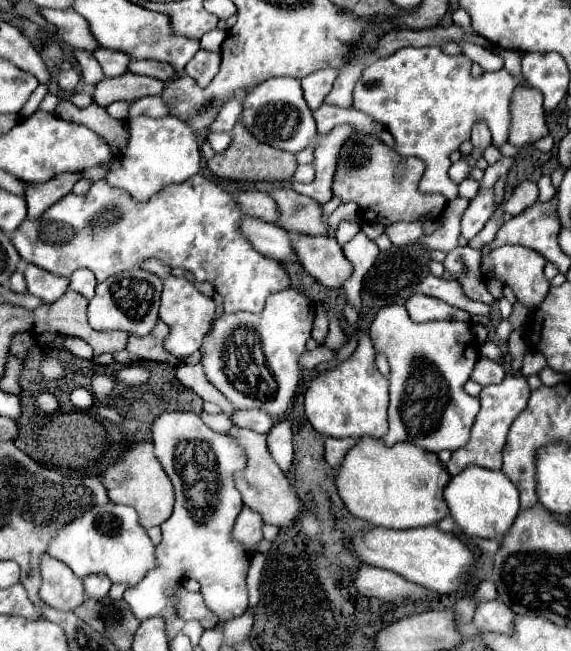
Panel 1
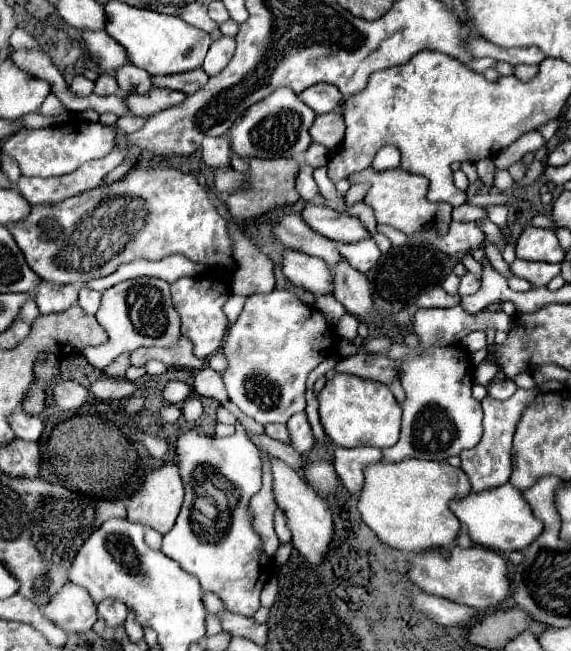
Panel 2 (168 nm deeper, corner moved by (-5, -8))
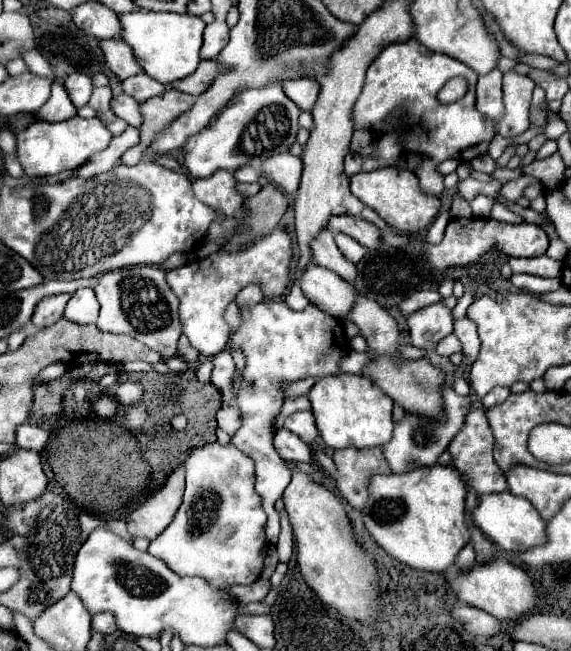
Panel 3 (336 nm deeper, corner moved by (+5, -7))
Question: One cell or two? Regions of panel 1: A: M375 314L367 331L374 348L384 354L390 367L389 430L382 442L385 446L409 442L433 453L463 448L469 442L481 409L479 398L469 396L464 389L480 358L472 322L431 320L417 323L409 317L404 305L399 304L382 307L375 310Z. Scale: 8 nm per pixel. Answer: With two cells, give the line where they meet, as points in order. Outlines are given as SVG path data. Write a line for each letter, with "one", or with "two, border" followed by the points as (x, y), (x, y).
A: one

